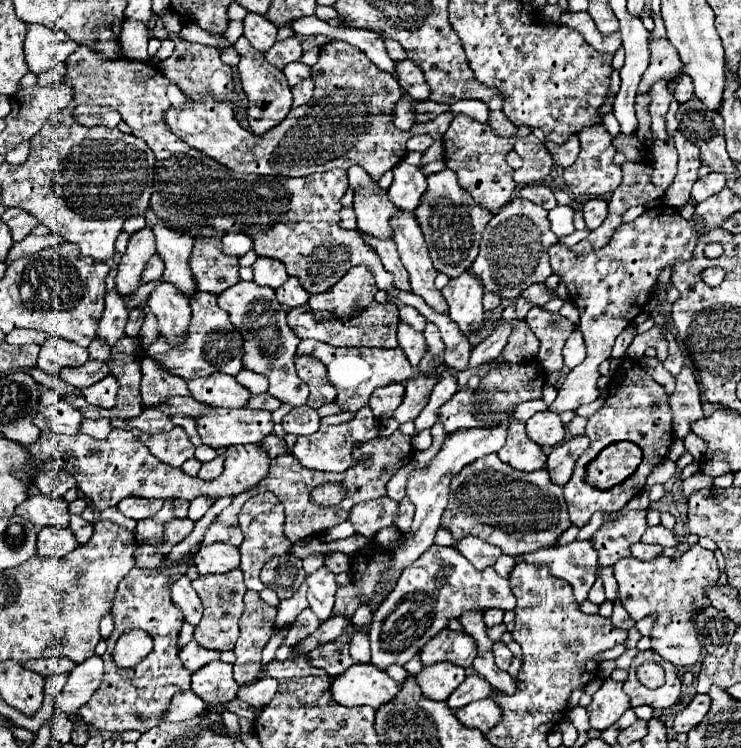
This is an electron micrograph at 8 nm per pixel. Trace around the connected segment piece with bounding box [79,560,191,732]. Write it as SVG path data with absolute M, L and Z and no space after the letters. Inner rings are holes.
M191 560L187 562L179 562L175 566L169 566L165 568L163 572L157 572L157 570L143 570L143 568L133 568L119 584L117 592L115 592L115 600L113 600L113 616L115 616L115 630L113 634L107 638L107 652L103 654L103 660L105 660L105 676L99 684L99 688L95 690L95 694L91 696L91 700L79 708L79 716L99 728L99 730L109 730L109 732L123 732L123 730L139 730L139 732L145 732L147 728L153 728L155 722L161 718L161 714L169 708L169 700L175 692L179 690L185 690L189 688L191 684L191 672L185 672L177 652L177 634L181 630L181 624L183 624L183 616L181 616L181 610L177 610L169 598L169 592L165 588L165 584L169 584L169 576L181 576L187 572L187 564L191 564ZM133 628L141 628L145 630L151 638L153 638L153 650L133 668L119 668L113 660L113 648L119 640L119 636L125 632L125 630L133 630Z

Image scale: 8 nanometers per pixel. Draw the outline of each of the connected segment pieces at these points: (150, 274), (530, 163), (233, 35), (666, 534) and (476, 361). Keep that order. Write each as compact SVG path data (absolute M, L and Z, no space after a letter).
M153 254L149 258L149 264L145 266L145 272L143 272L143 282L149 282L149 280L161 280L161 274L163 274L163 268L165 268L165 262L161 260L161 256Z
M533 134L517 140L515 152L523 158L523 168L515 170L515 174L513 174L513 180L519 186L531 186L549 176L551 166L553 166L551 156L549 156L545 144L539 142Z
M229 20L227 30L225 30L225 38L229 38L229 42L231 42L231 44L235 44L235 42L237 42L241 36L243 36L241 22L237 22L237 20Z
M663 526L647 528L645 534L641 536L641 542L645 542L645 544L659 544L659 546L675 546L677 544L673 532L663 528Z
M505 322L505 324L501 324L487 340L483 340L477 348L473 348L471 360L469 360L469 368L471 368L471 366L479 366L479 364L483 364L483 362L487 362L487 360L499 358L501 348L507 344L509 332L511 332L511 326Z

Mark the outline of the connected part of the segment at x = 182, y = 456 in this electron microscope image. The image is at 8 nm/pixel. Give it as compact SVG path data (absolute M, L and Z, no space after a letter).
M173 426L171 430L159 432L153 436L141 434L139 440L161 462L176 462L176 465L172 466L177 468L180 468L185 460L193 458L193 454L195 454L195 446L191 444L189 436L185 434L185 430L181 426Z

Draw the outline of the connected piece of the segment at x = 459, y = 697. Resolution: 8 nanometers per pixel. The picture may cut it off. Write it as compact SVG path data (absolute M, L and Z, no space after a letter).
M467 676L465 682L449 696L447 704L453 710L457 710L457 708L463 708L463 706L467 706L471 702L491 698L493 694L495 694L495 688L487 680L483 680L479 676Z

